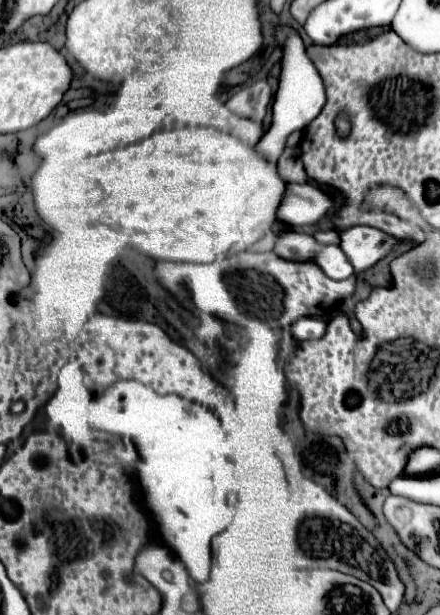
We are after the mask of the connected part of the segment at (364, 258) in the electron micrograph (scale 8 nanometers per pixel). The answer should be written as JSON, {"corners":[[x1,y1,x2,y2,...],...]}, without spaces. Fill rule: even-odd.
{"corners":[[375,227,343,229,339,231,339,239,339,247,351,259,351,265,355,265,355,273,373,267,373,263,383,259,397,243,397,239]]}

